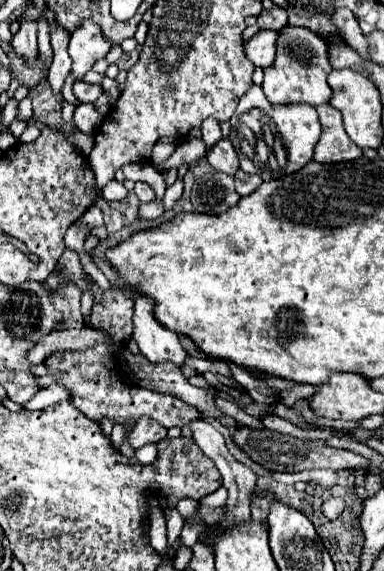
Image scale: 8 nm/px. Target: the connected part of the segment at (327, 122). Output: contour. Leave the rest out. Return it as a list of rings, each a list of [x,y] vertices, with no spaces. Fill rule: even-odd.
[[[319,105],[317,107],[319,121],[321,121],[321,139],[315,147],[315,159],[321,163],[341,163],[341,161],[353,161],[361,157],[361,149],[349,141],[341,113],[333,109],[331,105]]]

